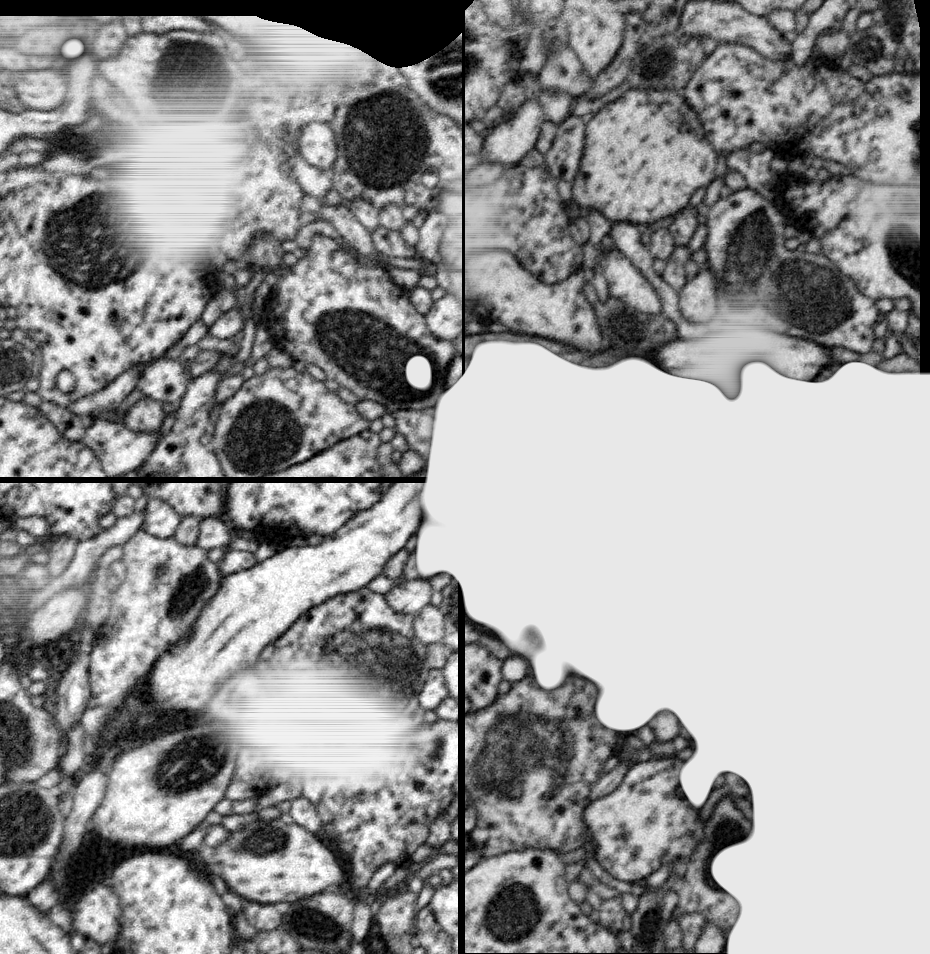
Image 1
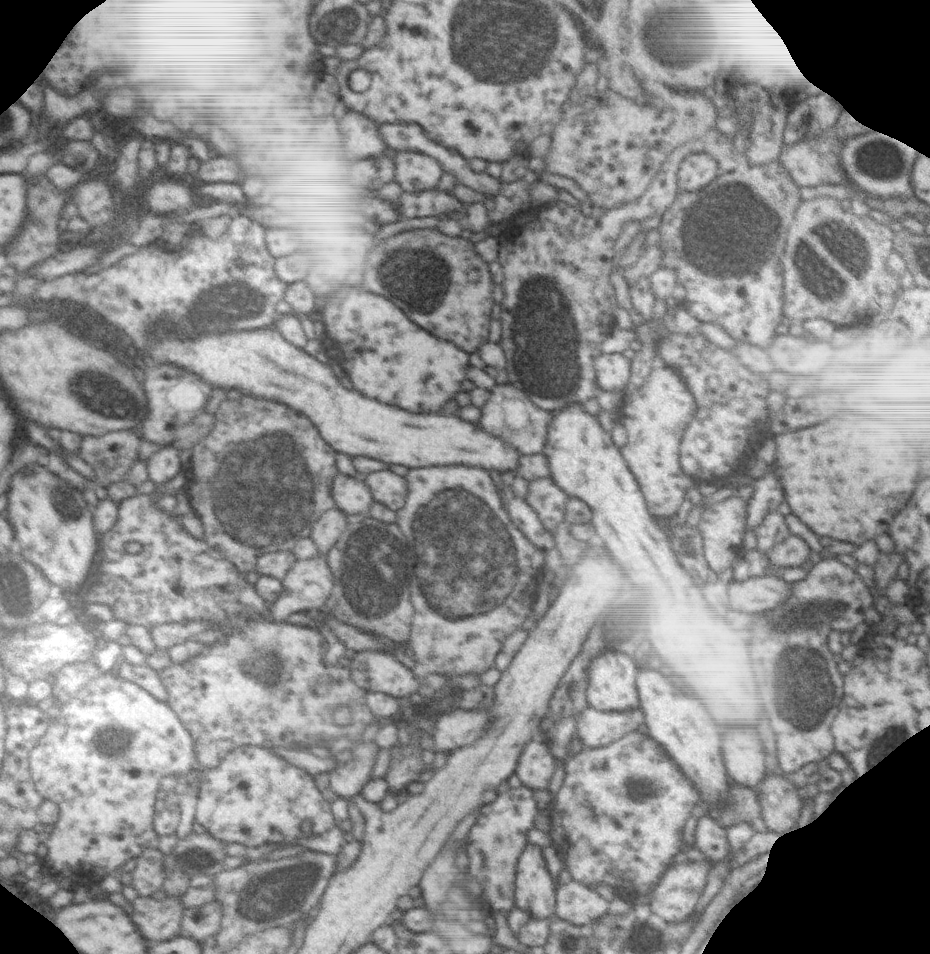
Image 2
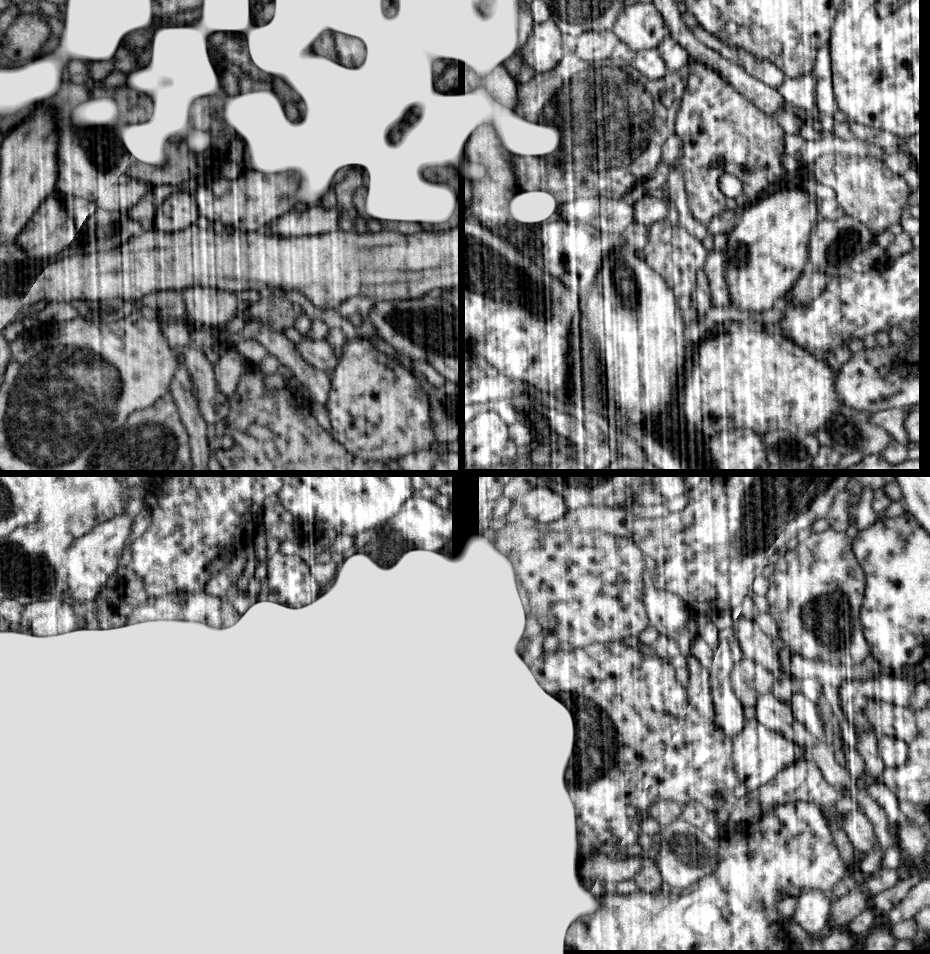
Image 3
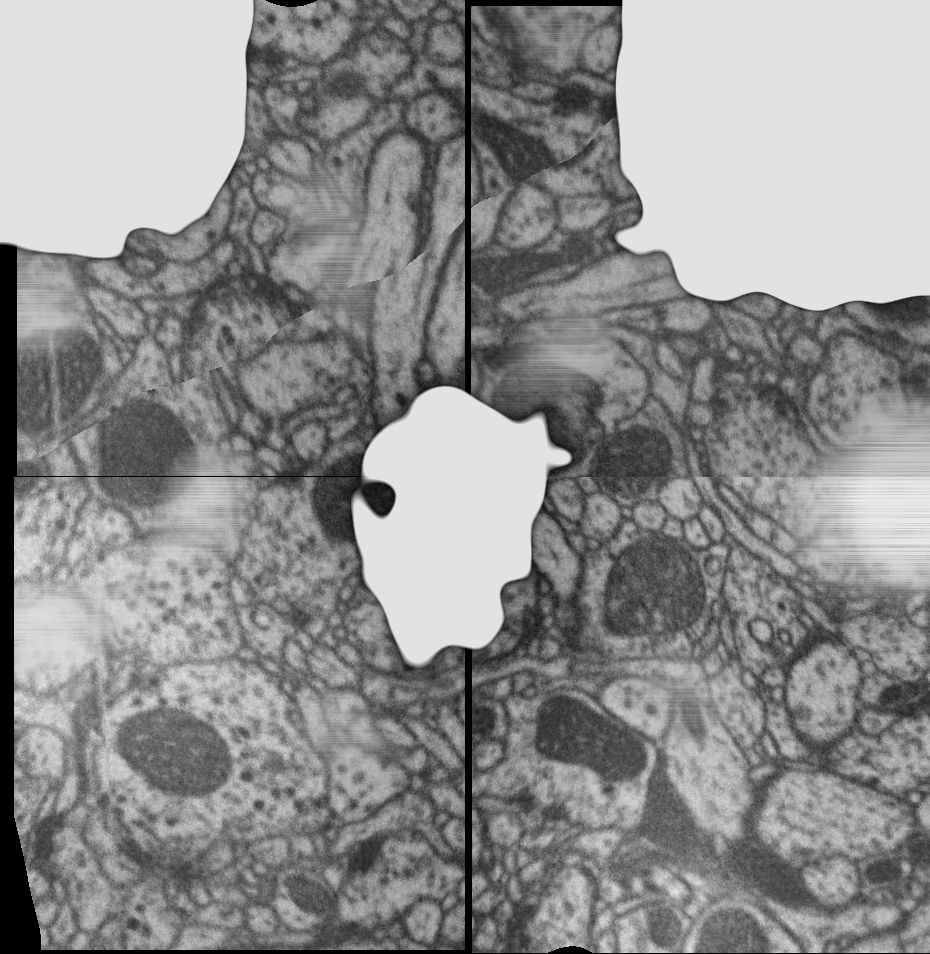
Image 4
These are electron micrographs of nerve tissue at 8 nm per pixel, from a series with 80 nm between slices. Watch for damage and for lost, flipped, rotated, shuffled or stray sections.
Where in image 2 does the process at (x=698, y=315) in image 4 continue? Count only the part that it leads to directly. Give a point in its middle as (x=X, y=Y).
(x=456, y=727)

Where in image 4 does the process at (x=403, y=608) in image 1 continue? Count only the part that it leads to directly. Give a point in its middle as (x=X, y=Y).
(x=605, y=515)

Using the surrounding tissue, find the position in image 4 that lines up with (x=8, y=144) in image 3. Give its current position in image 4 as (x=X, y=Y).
(x=448, y=149)

